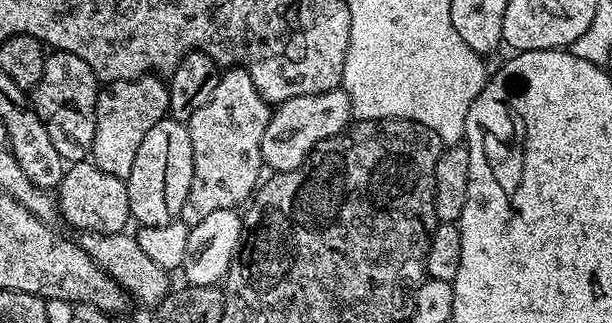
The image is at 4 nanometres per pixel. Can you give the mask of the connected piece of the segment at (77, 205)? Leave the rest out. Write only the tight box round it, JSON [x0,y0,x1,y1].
[58,162,132,235]

